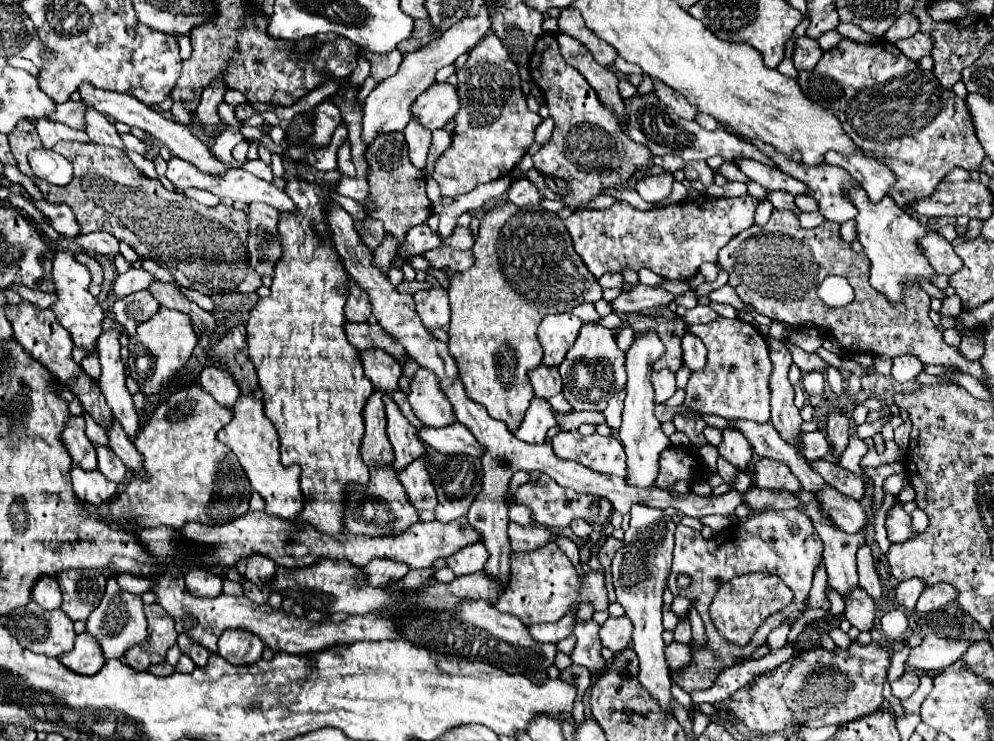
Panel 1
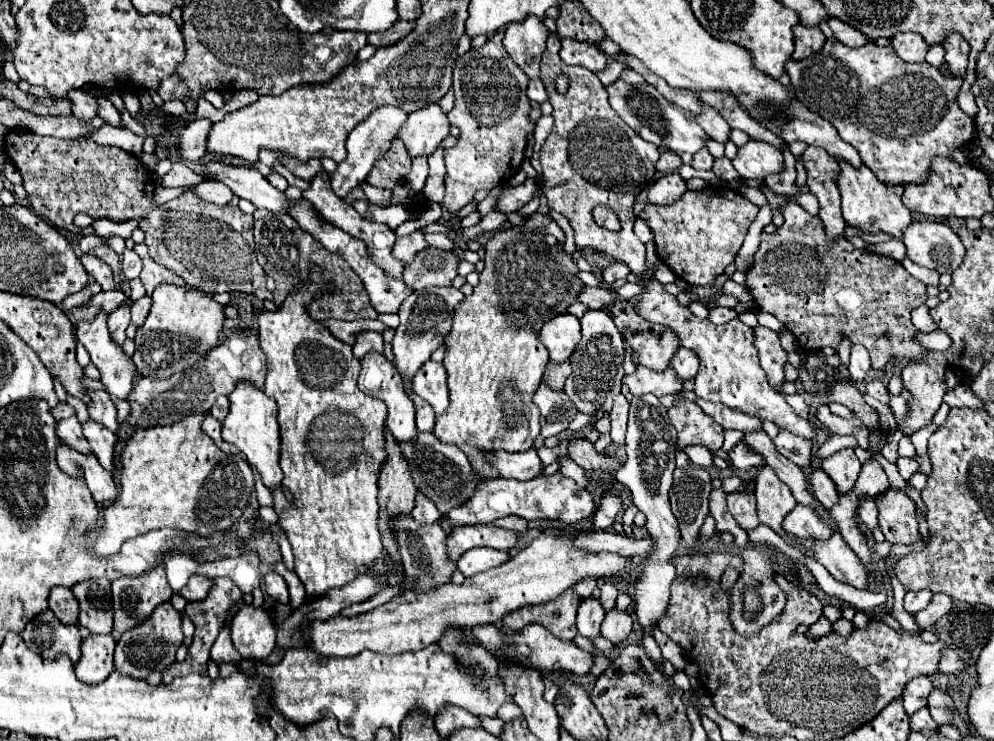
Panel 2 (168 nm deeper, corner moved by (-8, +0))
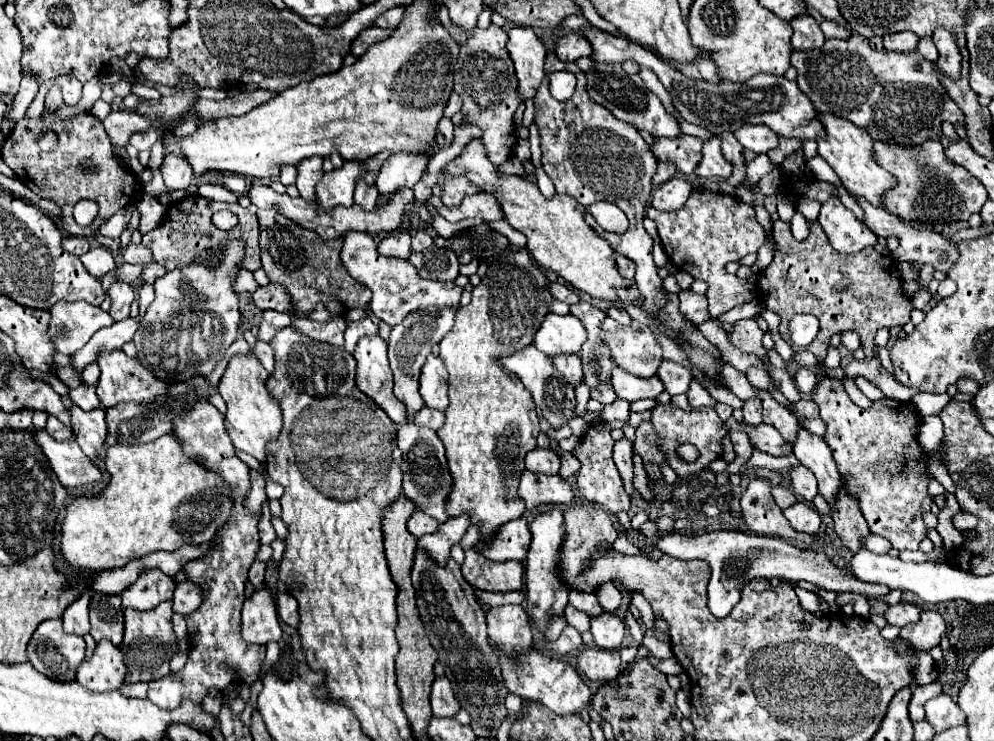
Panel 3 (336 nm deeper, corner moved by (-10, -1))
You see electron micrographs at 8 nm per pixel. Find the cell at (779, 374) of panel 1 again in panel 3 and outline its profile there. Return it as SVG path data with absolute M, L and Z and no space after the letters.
M739 321L733 325L731 343L745 353L767 357L767 349L763 347L763 331L759 329L757 321Z

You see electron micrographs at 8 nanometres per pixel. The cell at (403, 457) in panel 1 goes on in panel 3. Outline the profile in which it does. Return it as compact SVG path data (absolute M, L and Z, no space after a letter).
M363 337L353 357L357 359L357 387L369 395L395 425L407 421L405 407L393 395L393 379L391 367L387 361L387 343L377 337Z

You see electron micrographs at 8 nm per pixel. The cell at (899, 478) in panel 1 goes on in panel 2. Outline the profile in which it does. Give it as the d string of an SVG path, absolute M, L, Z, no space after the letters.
M899 458L899 460L897 460L897 468L899 468L901 476L903 476L905 480L909 480L909 478L915 474L915 470L919 468L919 464L917 464L913 458Z

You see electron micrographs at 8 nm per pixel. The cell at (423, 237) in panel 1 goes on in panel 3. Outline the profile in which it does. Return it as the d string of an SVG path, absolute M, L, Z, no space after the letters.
M399 231L391 233L377 245L379 253L385 257L399 257L407 259L411 255L411 233L409 231Z

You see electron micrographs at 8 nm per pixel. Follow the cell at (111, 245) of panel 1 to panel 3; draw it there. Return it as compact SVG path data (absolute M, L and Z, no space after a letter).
M67 237L63 241L63 249L79 257L79 255L83 255L83 253L89 251L89 241L85 237Z

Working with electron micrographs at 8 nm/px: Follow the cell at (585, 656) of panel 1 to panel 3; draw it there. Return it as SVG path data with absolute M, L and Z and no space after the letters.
M573 589L573 591L569 593L569 603L571 603L575 609L587 613L591 619L593 619L595 615L601 615L601 613L603 613L603 607L599 605L595 593L581 593L581 591L575 591L575 589Z

